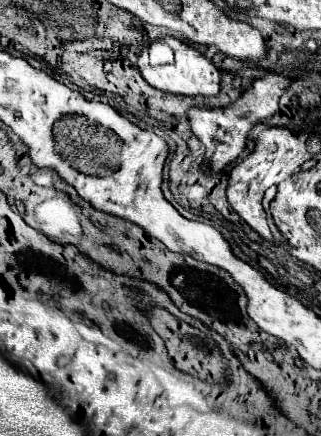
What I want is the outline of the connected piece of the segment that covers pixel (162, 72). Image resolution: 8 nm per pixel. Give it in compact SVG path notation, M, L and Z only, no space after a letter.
M165 36L163 38L175 52L175 62L173 64L159 64L159 66L151 66L149 58L147 58L147 50L141 52L139 60L137 60L137 68L141 72L141 76L157 90L169 92L169 94L183 94L183 96L215 96L219 94L219 80L221 74L219 70L213 66L213 62L209 58L205 58L199 50L195 50L193 46L185 44L179 38L173 36Z

